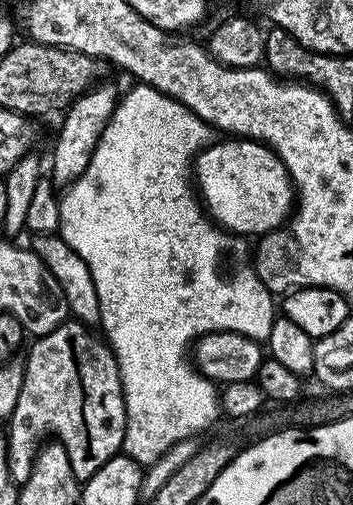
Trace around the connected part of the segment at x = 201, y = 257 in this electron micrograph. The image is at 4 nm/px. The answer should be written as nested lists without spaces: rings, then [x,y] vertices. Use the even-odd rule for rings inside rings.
[[[138,83],[134,85],[134,88],[130,92],[123,94],[117,102],[117,107],[114,111],[114,115],[107,123],[107,127],[103,131],[103,135],[99,139],[99,143],[96,145],[95,152],[92,153],[91,163],[88,165],[86,170],[81,177],[79,177],[73,184],[65,188],[64,194],[61,196],[60,202],[62,208],[60,209],[60,221],[62,226],[60,228],[60,234],[62,239],[69,245],[70,248],[74,250],[75,256],[81,262],[88,265],[88,269],[92,273],[92,281],[96,281],[96,293],[100,297],[100,317],[102,318],[100,324],[101,334],[104,336],[107,343],[110,344],[110,350],[114,352],[116,361],[118,362],[118,372],[120,373],[120,381],[122,382],[122,396],[126,402],[126,436],[122,439],[122,451],[130,459],[135,459],[143,468],[148,468],[153,465],[156,461],[160,461],[160,457],[164,453],[168,453],[168,449],[172,449],[172,445],[176,445],[180,441],[185,439],[193,439],[195,437],[201,436],[201,431],[206,431],[210,426],[213,425],[217,419],[220,419],[220,391],[219,388],[210,379],[205,379],[203,375],[198,372],[198,368],[194,366],[191,356],[188,352],[191,350],[192,344],[200,338],[202,335],[207,335],[213,331],[231,331],[232,333],[244,333],[244,337],[252,337],[253,339],[259,341],[265,341],[266,338],[272,333],[272,325],[274,324],[276,318],[276,299],[272,292],[269,291],[267,287],[260,281],[258,272],[254,270],[253,266],[246,265],[246,267],[238,267],[235,269],[231,275],[225,275],[222,272],[222,254],[229,249],[230,246],[236,242],[235,236],[233,234],[227,233],[219,229],[214,220],[210,218],[209,214],[204,210],[204,204],[196,194],[195,184],[192,182],[192,168],[198,158],[198,152],[204,147],[209,147],[212,142],[212,129],[201,119],[196,117],[196,113],[192,113],[184,105],[180,105],[180,101],[176,101],[172,97],[168,97],[164,93],[160,93],[156,89],[152,89],[146,83]]]

